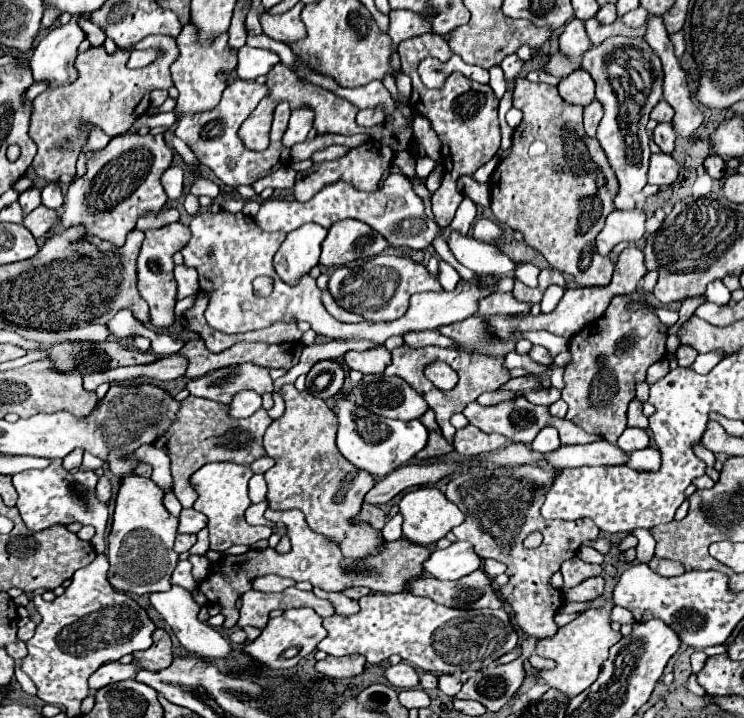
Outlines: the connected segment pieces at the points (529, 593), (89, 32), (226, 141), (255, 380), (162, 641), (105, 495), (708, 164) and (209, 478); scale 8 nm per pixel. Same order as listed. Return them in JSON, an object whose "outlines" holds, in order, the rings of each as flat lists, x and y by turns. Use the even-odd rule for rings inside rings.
{"outlines":[[[520,465,520,467,490,467,490,469,474,469,468,473,462,473,454,479,450,479,446,483,444,495,446,499,450,499,452,503,456,503,460,507,460,511,464,511,466,519,462,525,458,525,452,529,452,533,460,539,460,541,468,541,474,545,474,551,486,559,496,559,500,563,504,563,506,575,510,577,508,583,504,587,500,587,500,597,514,609,516,615,516,625,518,629,526,635,526,637,534,637,536,641,542,639,550,639,556,635,558,625,554,623,554,615,558,613,558,609,564,603,562,591,550,585,550,577,560,571,560,563,566,559,572,559,576,555,576,549,580,547,582,541,594,541,598,539,600,529,590,521,590,519,578,519,578,521,548,521,540,515,540,507,544,503,544,495,546,495,546,487,552,483,550,479,556,475,556,469,546,465,546,467,538,467,538,465],[532,531,540,531,544,541,538,549,526,549,522,545,522,541,532,533]],[[88,15,80,21,80,27,86,31,86,39,90,41,90,45,92,45,92,47,102,47,102,45,104,45,106,35,104,35,104,33,94,25,94,23,90,23]],[[232,81,228,83,228,87,222,93,220,103,212,109,212,111,204,111,198,115,186,115,178,121,176,127,176,137,180,137,198,157,198,161,202,165,206,165,208,169,214,171,214,175,230,187,238,187,238,185,252,185,256,179,268,175,278,163,280,163,280,155,284,151,282,147,282,135,288,127,288,117,290,117,290,107,288,103,280,103,274,111,274,119,272,119,272,129,270,129,270,145,264,151,250,151,244,147,238,129,240,123,248,119,248,115,256,109,258,101,268,93,268,87,258,85,254,81]],[[252,363,230,365,210,371,204,377,192,379,186,385,186,391,190,391,190,395,212,399,218,403,230,403,232,397,242,389,252,389,260,395,270,393,272,379,268,375,268,369]],[[156,629,154,631,154,643,150,649,146,651,136,651,134,655,134,663,140,669,148,669,148,671,160,671,164,667,168,667,172,663,172,643,170,643,170,635,164,629]],[[100,477,98,485,96,485,96,495,98,495,98,501,102,501,102,503,108,503,108,499,110,499,110,491,112,491,112,485,110,485,110,481,108,481,106,477]],[[718,155,708,157,708,159,704,161,704,167,706,167,706,171,708,171,708,175,710,175,712,179,722,179,724,173,726,173,726,163,724,163,724,159,718,157]],[[210,463,200,467,192,477,190,483,198,493,194,509,208,517,210,529,210,549,224,553,232,545,254,545,260,539,268,539,272,529,270,527,252,527,244,519,244,511,252,505,248,499,248,481,254,473,246,465,234,463]]]}

